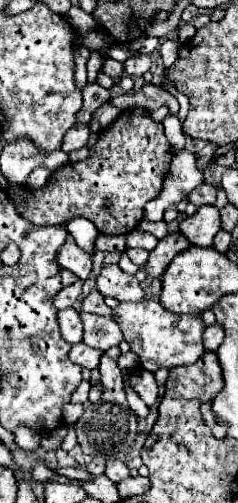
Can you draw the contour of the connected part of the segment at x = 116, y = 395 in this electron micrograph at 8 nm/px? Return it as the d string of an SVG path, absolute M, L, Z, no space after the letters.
M103 354L101 364L99 364L99 372L101 372L101 382L105 386L105 392L101 394L101 398L95 404L85 406L83 416L75 422L73 428L77 434L77 442L85 454L113 458L119 452L127 450L135 442L135 438L137 438L137 416L129 410L125 390L121 386L123 374L121 374L117 362L113 358L109 358L107 354Z

